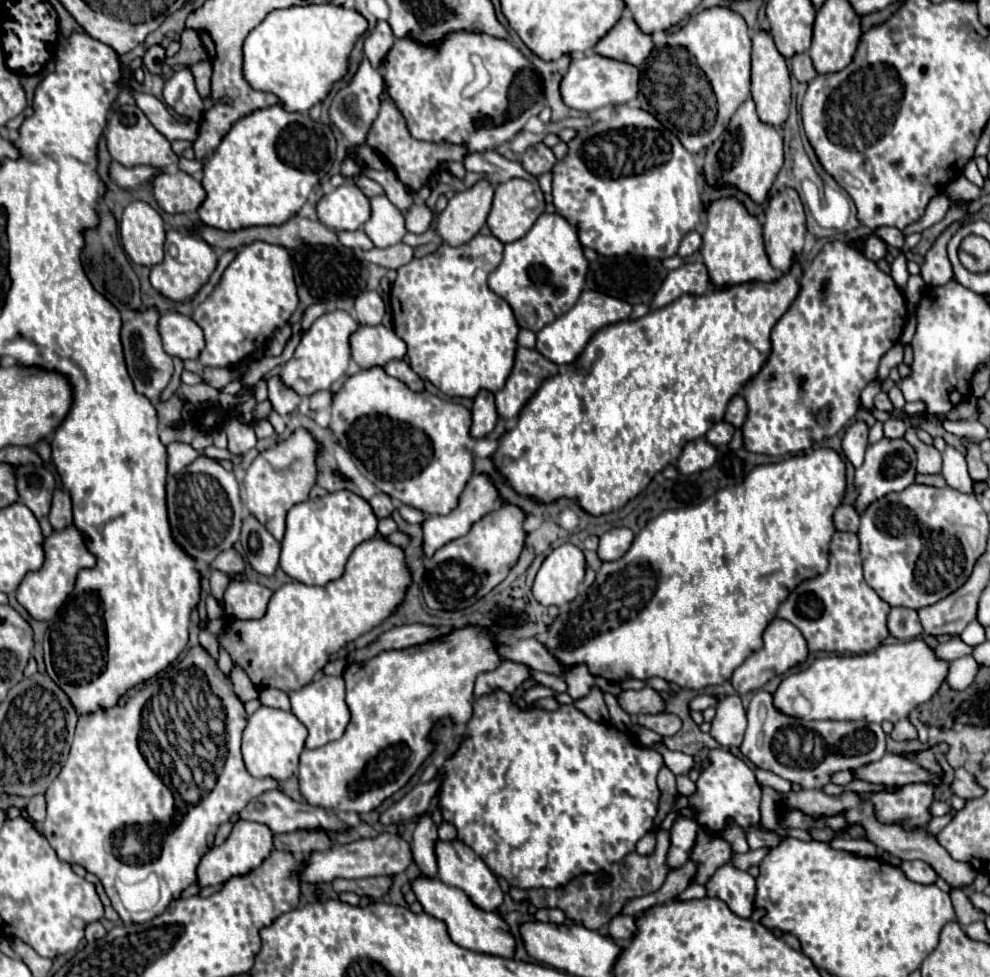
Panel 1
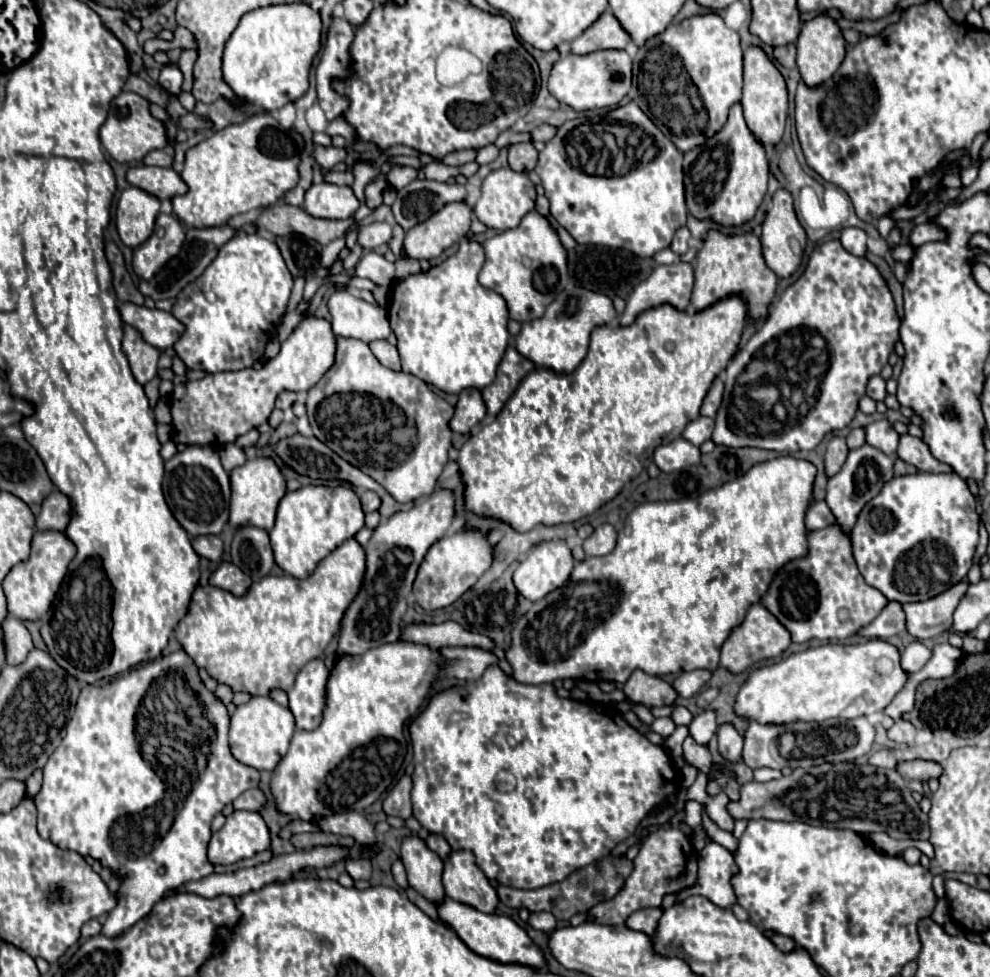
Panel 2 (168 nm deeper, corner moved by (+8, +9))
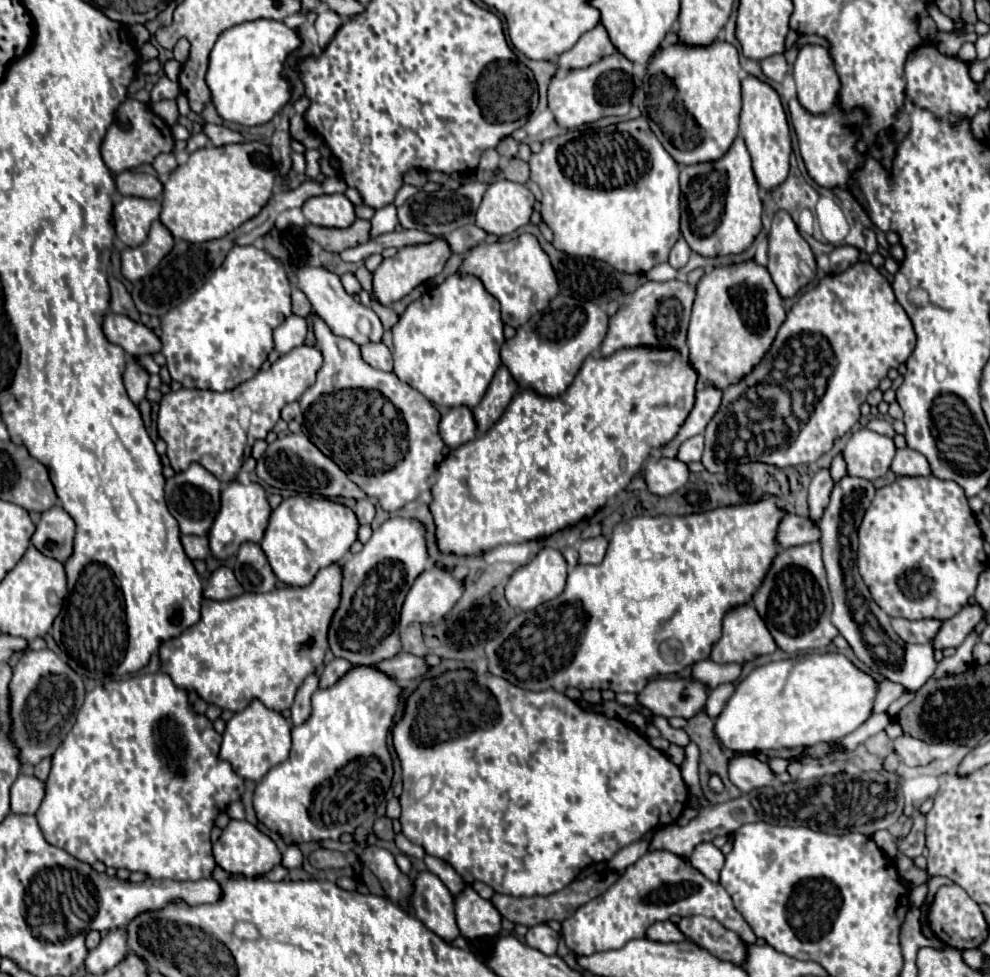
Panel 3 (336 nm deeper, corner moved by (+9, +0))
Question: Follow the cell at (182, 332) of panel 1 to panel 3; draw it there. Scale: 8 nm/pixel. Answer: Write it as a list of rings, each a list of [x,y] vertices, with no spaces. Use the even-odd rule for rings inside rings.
[[[106,312],[102,320],[102,330],[112,344],[124,348],[126,354],[130,356],[154,354],[160,350],[158,336],[152,330],[148,330],[144,324],[138,324],[128,316]]]

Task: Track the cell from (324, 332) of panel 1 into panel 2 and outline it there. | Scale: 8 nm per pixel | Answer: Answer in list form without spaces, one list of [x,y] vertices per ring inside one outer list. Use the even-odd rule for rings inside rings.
[[[305,317],[293,333],[281,343],[277,357],[269,359],[261,369],[241,369],[213,373],[199,381],[179,383],[171,395],[173,441],[187,445],[227,445],[239,435],[265,423],[275,407],[275,397],[281,391],[309,391],[333,365],[337,339],[331,323],[321,317]]]

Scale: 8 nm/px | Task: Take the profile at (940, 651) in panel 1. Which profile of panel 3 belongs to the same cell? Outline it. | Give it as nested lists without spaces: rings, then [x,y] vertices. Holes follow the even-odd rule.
[[[878,682],[878,692],[876,692],[876,700],[872,706],[872,714],[874,712],[884,712],[896,698],[900,698],[902,694],[902,686],[900,684],[892,684],[892,682]]]

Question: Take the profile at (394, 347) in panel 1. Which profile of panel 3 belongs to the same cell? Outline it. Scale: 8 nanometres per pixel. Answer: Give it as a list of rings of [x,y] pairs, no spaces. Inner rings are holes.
[[[290,264],[290,270],[296,276],[296,286],[310,300],[312,310],[330,326],[330,330],[334,334],[344,336],[344,338],[350,338],[356,344],[380,342],[380,338],[384,334],[382,324],[380,324],[380,318],[374,314],[372,308],[356,302],[350,294],[346,294],[340,278],[334,272],[330,272],[324,266],[304,266],[304,268],[298,268],[298,266],[292,266],[292,264]]]

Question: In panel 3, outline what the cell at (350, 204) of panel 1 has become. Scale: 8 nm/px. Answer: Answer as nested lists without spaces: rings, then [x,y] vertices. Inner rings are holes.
[[[322,194],[308,198],[302,206],[304,218],[314,226],[348,228],[354,220],[354,204],[344,194]]]

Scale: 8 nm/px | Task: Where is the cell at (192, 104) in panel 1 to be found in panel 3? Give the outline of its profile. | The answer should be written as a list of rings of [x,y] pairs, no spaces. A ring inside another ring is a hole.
[[[162,76],[156,86],[152,88],[150,92],[150,102],[158,102],[158,100],[164,100],[164,98],[176,98],[180,94],[180,88],[176,82],[172,82],[170,78]]]

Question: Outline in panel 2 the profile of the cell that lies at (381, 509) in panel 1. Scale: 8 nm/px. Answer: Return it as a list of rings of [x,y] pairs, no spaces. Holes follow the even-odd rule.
[[[361,489],[359,491],[359,499],[361,499],[361,505],[363,505],[363,511],[369,513],[369,511],[375,511],[381,507],[381,499],[377,493],[373,491],[367,491],[367,489]]]

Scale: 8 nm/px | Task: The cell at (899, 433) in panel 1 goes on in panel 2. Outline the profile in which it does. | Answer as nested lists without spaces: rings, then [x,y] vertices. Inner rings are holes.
[[[881,419],[881,421],[873,421],[869,423],[867,427],[867,443],[893,455],[897,451],[897,441],[899,441],[899,435],[897,431],[893,429],[893,425],[887,421],[887,419]]]

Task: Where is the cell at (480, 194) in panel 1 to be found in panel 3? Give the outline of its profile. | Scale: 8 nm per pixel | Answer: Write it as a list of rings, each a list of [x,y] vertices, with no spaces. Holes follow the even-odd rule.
[[[434,240],[430,244],[418,244],[418,246],[406,246],[400,248],[394,258],[384,258],[384,262],[374,272],[372,280],[372,294],[382,306],[392,306],[394,302],[402,300],[406,294],[410,294],[416,286],[422,282],[434,278],[442,272],[446,260],[450,256],[450,248],[444,240]]]

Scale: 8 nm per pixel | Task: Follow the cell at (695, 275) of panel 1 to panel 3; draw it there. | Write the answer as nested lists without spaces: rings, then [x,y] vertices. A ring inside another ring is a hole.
[[[680,280],[646,282],[636,292],[628,294],[626,304],[608,318],[608,334],[600,346],[600,356],[612,356],[622,348],[676,348],[684,352],[690,310],[694,302],[694,288]]]

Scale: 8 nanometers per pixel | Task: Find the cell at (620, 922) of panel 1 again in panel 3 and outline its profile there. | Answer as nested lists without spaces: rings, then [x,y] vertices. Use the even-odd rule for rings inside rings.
[[[670,920],[656,922],[654,926],[650,926],[648,928],[648,938],[658,940],[658,942],[684,942],[686,940],[686,936]]]

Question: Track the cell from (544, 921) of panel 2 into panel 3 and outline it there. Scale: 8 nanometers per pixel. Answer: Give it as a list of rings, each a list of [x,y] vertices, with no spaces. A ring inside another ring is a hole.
[[[538,924],[534,928],[528,930],[526,934],[526,944],[530,948],[536,948],[544,954],[556,954],[556,946],[558,946],[558,934],[546,926],[546,924]]]

